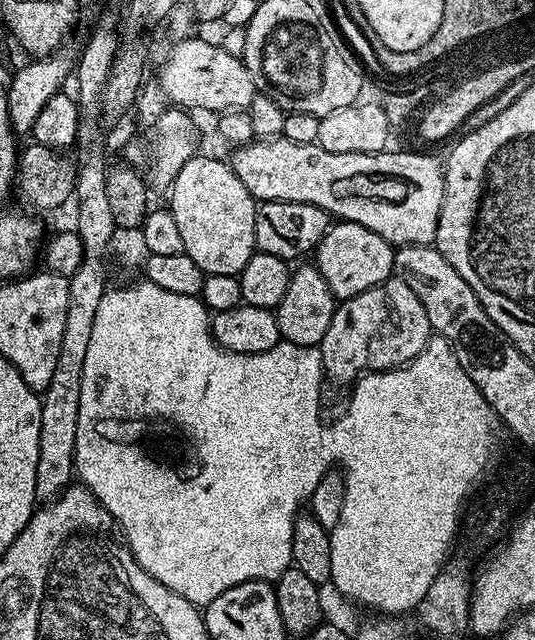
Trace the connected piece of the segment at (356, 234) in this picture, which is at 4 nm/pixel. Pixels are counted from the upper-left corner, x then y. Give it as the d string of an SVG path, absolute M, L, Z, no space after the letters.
M341 220L336 224L330 225L329 230L321 238L321 242L315 251L315 257L317 257L315 265L321 271L323 278L327 280L334 299L344 300L359 296L363 292L367 292L371 288L375 288L388 280L393 274L394 253L394 247L387 240L383 240L383 236L379 236L375 232L363 228L358 222Z

